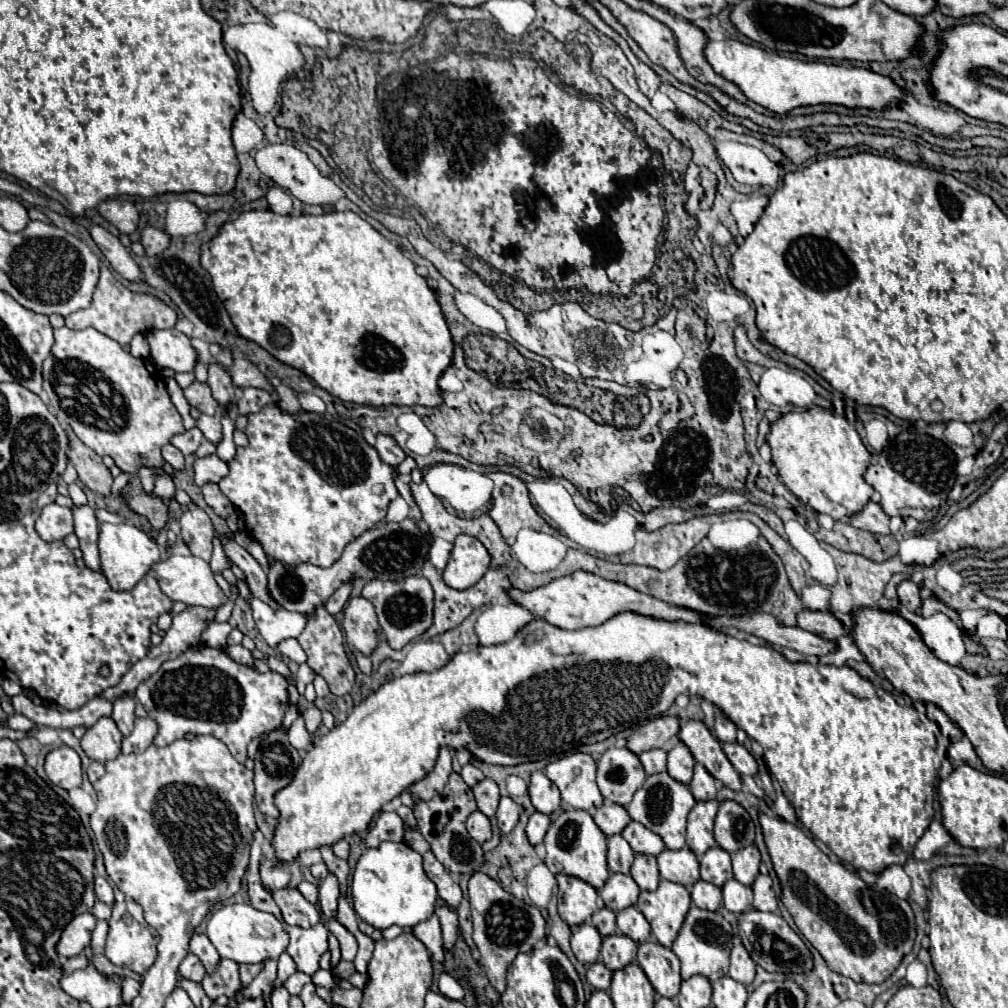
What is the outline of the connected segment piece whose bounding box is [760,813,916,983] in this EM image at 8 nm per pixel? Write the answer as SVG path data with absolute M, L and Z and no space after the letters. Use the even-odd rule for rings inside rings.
M760 815L760 825L764 831L764 841L774 865L774 871L782 885L782 903L794 917L796 927L800 933L820 951L826 965L846 975L854 981L862 983L884 983L894 969L900 965L902 957L912 951L914 939L916 939L916 925L914 925L914 913L908 905L908 901L894 897L886 889L878 889L876 885L866 885L858 875L850 873L844 865L832 863L826 853L808 837L804 831L792 823L786 823L774 815Z

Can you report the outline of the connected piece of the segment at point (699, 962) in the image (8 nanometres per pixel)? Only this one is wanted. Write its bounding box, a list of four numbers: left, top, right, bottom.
[672,903,732,981]

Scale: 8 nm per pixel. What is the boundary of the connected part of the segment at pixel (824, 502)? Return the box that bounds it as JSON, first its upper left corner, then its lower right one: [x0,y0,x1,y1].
[766,407,874,519]

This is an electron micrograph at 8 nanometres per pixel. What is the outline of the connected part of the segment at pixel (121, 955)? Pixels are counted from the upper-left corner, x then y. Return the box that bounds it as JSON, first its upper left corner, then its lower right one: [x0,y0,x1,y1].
[106,899,158,975]

